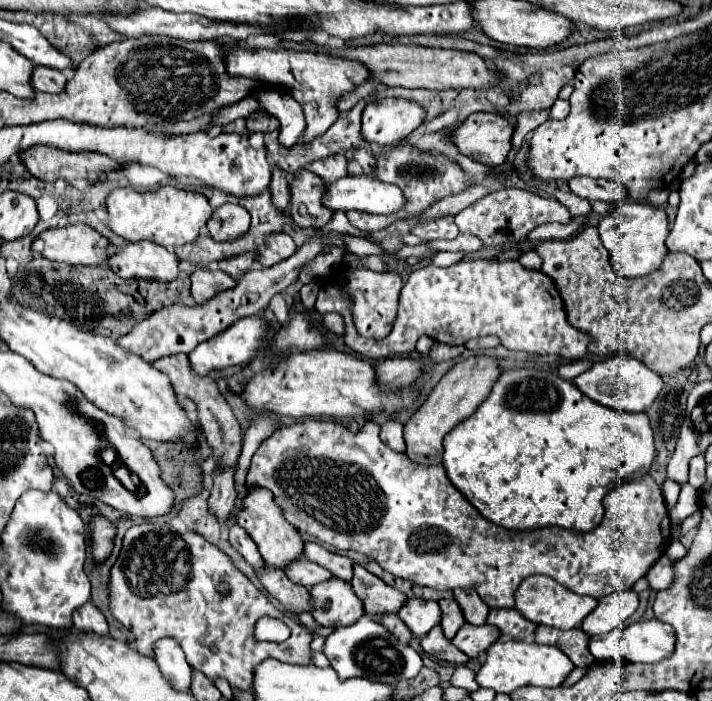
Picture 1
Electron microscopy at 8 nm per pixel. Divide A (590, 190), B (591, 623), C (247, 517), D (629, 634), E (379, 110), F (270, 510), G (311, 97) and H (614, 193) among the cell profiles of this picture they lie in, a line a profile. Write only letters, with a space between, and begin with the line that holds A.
A H
B
C F
D
E
G

